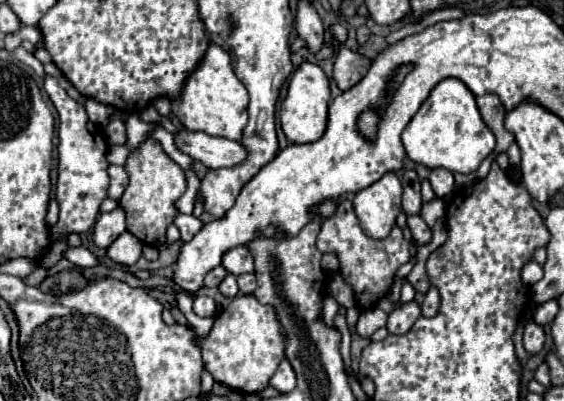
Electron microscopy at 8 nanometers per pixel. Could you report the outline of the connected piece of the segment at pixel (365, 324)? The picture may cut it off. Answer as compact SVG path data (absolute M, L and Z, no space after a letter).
M369 309L363 311L357 321L357 331L361 337L371 337L379 327L385 327L387 317L383 317L381 309Z

